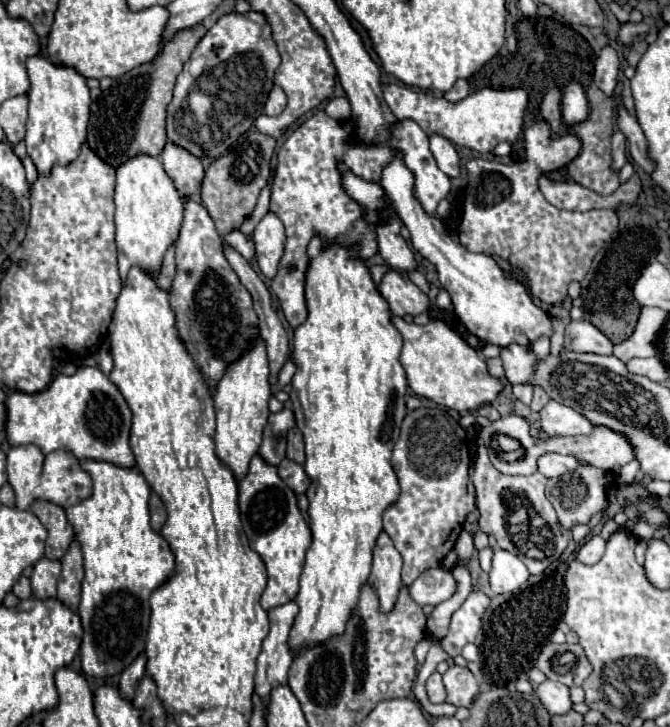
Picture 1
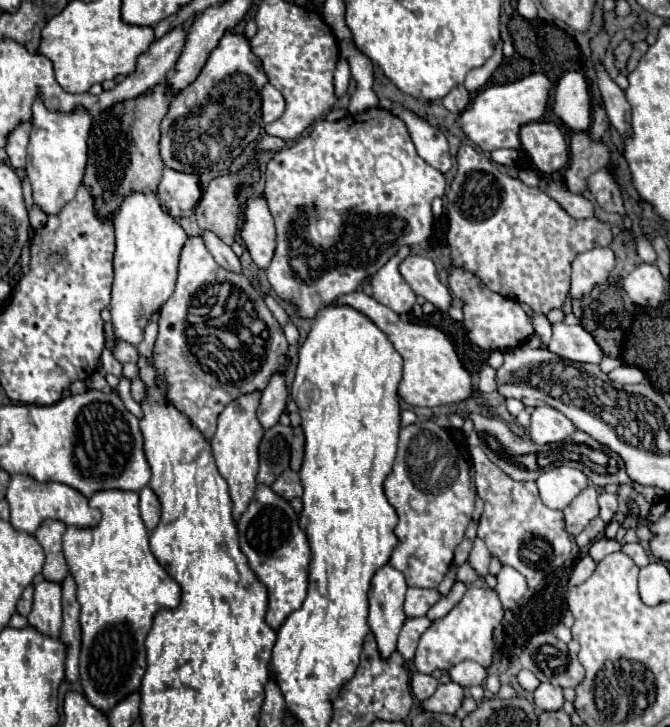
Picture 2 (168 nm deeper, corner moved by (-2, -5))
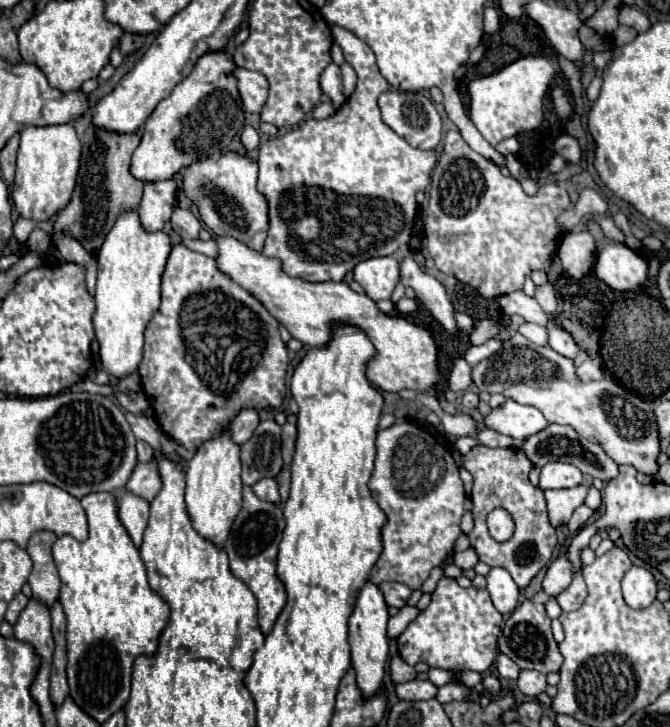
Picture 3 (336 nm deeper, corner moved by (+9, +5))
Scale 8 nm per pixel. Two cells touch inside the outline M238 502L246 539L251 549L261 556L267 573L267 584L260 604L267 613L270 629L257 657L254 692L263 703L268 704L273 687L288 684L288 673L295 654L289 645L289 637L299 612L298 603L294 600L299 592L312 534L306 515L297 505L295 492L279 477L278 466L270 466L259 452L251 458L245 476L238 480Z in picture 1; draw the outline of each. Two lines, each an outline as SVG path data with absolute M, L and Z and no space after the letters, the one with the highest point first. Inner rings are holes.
M259 452L251 458L245 476L238 480L238 502L249 546L261 556L265 564L267 584L261 594L260 604L267 613L272 607L283 605L297 597L312 534L306 515L302 514L297 505L295 492L279 477L278 466L270 466Z
M294 600L277 607L272 607L267 612L270 629L265 639L263 639L261 651L257 657L254 678L254 692L261 697L261 700L265 704L268 704L269 693L273 690L273 687L288 684L288 673L291 664L293 664L295 654L293 648L289 645L289 637L298 612L298 603Z

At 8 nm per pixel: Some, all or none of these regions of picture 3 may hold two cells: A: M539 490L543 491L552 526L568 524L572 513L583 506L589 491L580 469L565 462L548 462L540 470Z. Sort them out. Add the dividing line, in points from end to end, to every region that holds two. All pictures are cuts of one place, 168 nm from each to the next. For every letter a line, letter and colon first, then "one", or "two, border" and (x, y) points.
A: two, border (584, 482), (580, 482), (572, 487), (545, 489), (543, 491)

